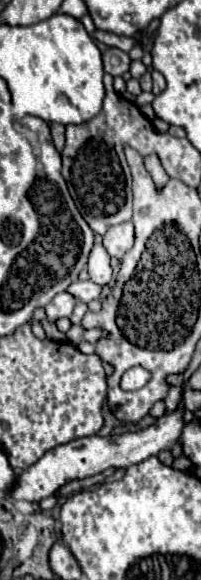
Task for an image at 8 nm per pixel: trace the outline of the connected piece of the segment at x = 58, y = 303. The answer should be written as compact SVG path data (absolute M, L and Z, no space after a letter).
M63 291L63 293L55 295L55 297L51 299L51 303L45 307L47 319L49 319L49 321L57 321L57 319L61 319L61 317L71 317L75 305L77 305L77 299L75 299L71 293Z

